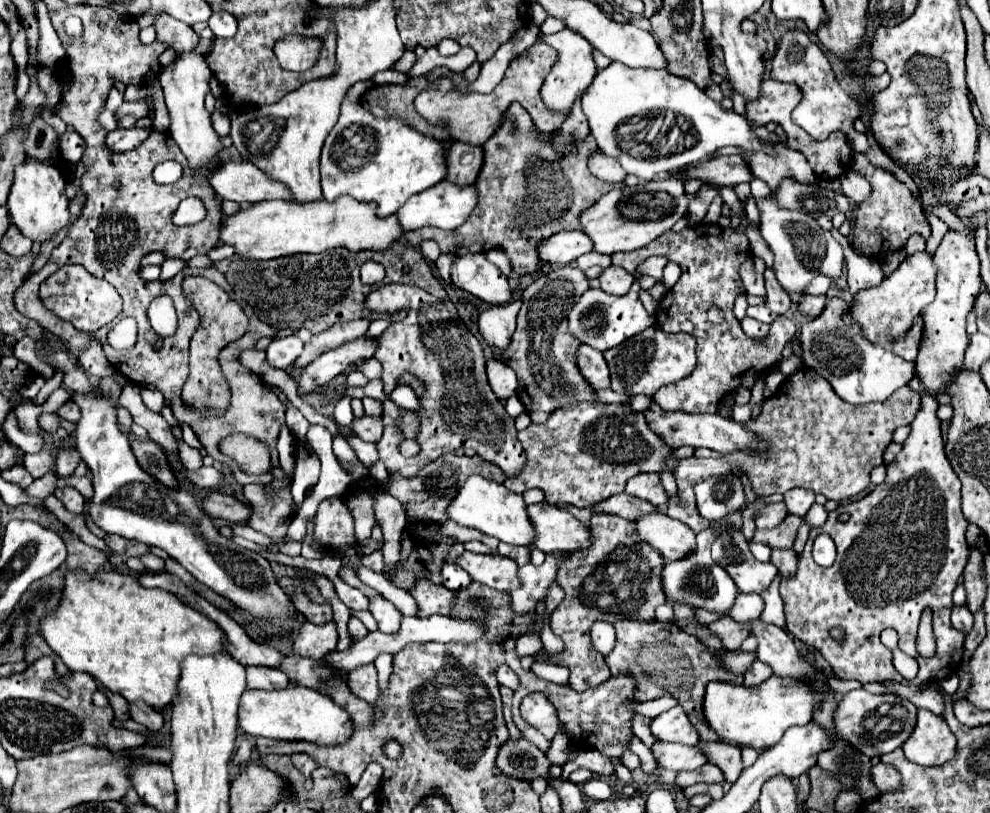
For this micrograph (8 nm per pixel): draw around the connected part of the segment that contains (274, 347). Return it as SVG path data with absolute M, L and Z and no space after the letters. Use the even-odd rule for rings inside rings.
M295 335L291 337L283 337L283 339L275 339L269 347L267 347L267 361L271 367L277 369L289 369L289 365L301 355L303 351L303 341Z

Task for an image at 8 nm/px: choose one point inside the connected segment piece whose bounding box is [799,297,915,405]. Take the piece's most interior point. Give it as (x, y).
(859, 372)

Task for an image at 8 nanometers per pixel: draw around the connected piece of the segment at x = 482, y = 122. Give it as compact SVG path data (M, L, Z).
M537 41L533 47L529 47L527 51L523 51L521 55L517 55L509 63L509 69L507 69L503 81L489 95L459 93L447 77L441 77L433 89L423 89L415 97L415 109L423 117L427 117L427 121L437 123L437 125L447 125L449 135L453 139L463 141L463 143L471 143L471 145L483 145L499 129L499 125L503 121L503 115L507 113L509 105L515 103L515 101L521 103L529 111L533 123L539 129L543 129L547 133L557 131L557 127L561 127L561 123L563 123L563 115L557 115L555 111L547 109L545 103L541 101L541 95L539 95L541 85L543 85L545 77L549 75L555 59L557 59L555 49Z

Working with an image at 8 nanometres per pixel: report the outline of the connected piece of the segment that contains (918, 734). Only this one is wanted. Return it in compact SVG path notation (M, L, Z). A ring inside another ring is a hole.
M919 709L917 727L903 743L903 753L917 765L943 765L955 755L955 735L949 731L943 717L933 715L927 709Z

